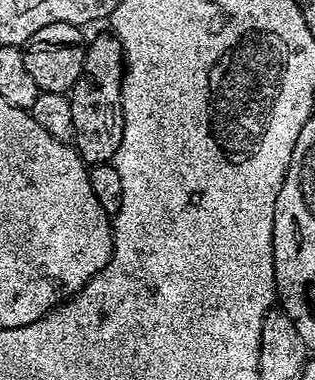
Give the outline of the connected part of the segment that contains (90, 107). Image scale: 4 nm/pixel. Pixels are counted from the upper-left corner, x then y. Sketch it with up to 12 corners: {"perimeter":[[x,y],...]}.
{"perimeter":[[90,41],[68,93],[73,147],[91,166],[113,161],[122,142],[124,50]]}

